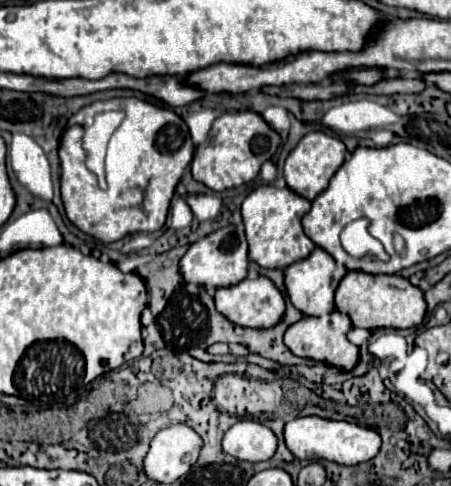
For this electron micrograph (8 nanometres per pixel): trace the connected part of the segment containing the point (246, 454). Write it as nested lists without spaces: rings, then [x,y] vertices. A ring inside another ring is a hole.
[[[238,421],[226,431],[222,447],[226,453],[242,461],[266,461],[276,451],[276,435],[262,423]]]

